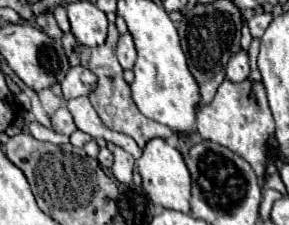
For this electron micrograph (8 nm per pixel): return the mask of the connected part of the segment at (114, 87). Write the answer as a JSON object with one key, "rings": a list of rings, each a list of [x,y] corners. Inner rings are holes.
{"rings":[[[109,23],[108,35],[106,42],[102,47],[94,47],[94,49],[88,49],[88,47],[76,47],[78,53],[80,53],[80,65],[84,65],[86,69],[90,69],[92,73],[96,73],[98,77],[98,83],[96,83],[96,89],[88,95],[90,103],[94,105],[94,109],[98,111],[100,119],[104,121],[104,125],[112,131],[120,131],[120,133],[126,133],[130,135],[140,149],[144,149],[144,145],[154,139],[154,137],[162,137],[162,139],[168,139],[172,135],[178,135],[180,133],[172,133],[172,129],[168,127],[160,127],[160,123],[144,117],[138,109],[136,109],[136,103],[132,101],[132,93],[130,93],[130,87],[126,85],[124,81],[124,75],[122,75],[122,67],[120,63],[116,61],[116,46],[119,39],[119,33],[115,23]]]}

